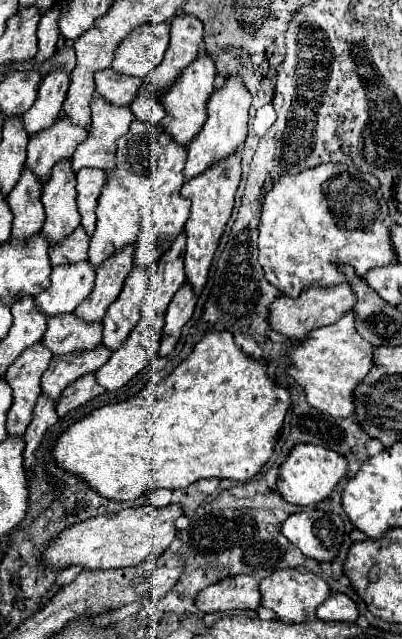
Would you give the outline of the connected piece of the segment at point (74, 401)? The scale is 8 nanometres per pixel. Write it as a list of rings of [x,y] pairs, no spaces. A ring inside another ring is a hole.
[[[84,374],[78,380],[74,380],[74,384],[70,384],[68,388],[64,388],[64,392],[58,398],[56,412],[58,412],[58,416],[64,416],[70,410],[78,408],[80,404],[84,404],[84,402],[100,396],[102,392],[104,392],[104,388],[96,382],[96,376],[94,374]]]

